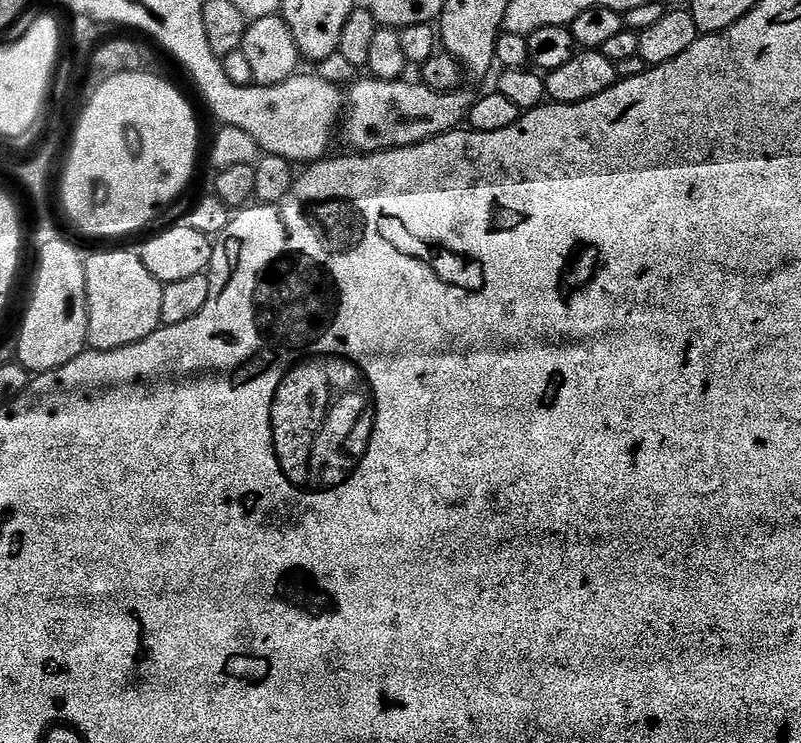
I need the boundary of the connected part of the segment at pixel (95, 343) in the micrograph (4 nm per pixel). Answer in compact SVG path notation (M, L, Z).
M96 252L85 259L86 270L86 302L88 303L88 348L98 352L118 350L122 346L130 346L134 342L142 342L150 334L161 327L162 290L164 285L146 270L139 255L132 252Z

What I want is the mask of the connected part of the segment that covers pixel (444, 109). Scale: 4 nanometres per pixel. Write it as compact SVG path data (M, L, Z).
M360 78L347 89L346 107L342 112L342 140L349 144L349 149L360 154L386 152L389 148L405 148L411 144L421 144L423 140L432 140L443 132L459 129L465 123L473 97L463 90L436 92L421 82L408 84L404 80L378 80Z

